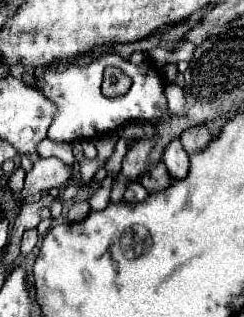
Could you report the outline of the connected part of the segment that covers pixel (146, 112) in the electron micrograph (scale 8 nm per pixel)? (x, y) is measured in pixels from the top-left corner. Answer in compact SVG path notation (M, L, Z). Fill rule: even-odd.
M104 55L90 65L76 65L68 63L64 71L46 71L44 75L38 75L36 81L26 81L30 85L36 85L48 99L52 99L58 105L56 117L48 129L48 137L52 141L60 143L74 143L82 139L92 139L100 133L108 133L118 129L126 121L152 121L158 113L158 109L166 107L166 95L164 95L164 81L156 69L152 69L146 61L140 65L134 65L130 61L124 61L120 55ZM106 67L118 67L124 75L132 79L132 85L126 95L108 99L102 95L102 75Z

